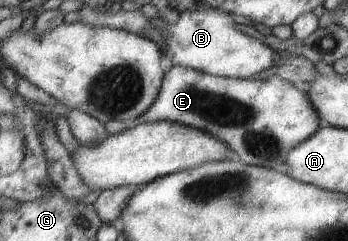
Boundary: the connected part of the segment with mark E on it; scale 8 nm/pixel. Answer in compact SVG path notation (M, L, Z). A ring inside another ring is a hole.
M178 65L164 74L154 104L134 123L162 120L197 128L226 142L247 165L277 170L283 170L292 148L320 128L318 110L307 92L280 76L262 80L226 78Z

